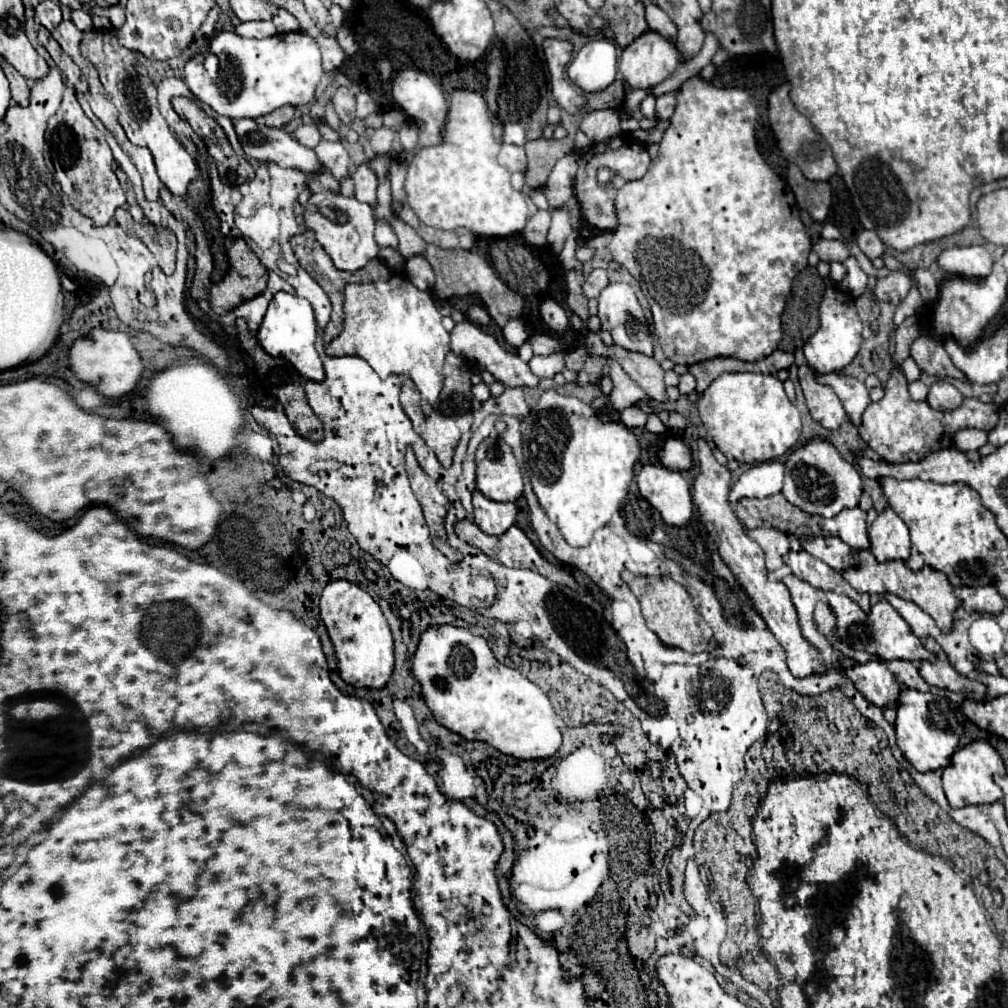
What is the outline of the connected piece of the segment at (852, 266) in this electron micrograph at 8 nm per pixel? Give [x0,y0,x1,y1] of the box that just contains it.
[840,257,866,297]

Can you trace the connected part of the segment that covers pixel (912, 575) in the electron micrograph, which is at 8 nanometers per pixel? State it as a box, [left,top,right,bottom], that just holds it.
[844,549,958,631]

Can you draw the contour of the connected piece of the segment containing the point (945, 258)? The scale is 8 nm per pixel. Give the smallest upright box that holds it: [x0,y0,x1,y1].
[938,245,994,277]

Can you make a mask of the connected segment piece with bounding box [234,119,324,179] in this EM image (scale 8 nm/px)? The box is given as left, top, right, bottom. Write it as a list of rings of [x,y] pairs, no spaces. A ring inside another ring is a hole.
[[[240,119],[240,121],[234,121],[234,127],[236,127],[236,133],[238,133],[238,139],[242,143],[242,149],[248,157],[254,157],[258,161],[264,161],[264,163],[276,163],[280,167],[292,167],[292,169],[298,169],[302,173],[308,175],[308,179],[314,179],[318,173],[322,173],[324,165],[322,161],[316,157],[314,149],[310,147],[304,147],[300,145],[290,133],[286,133],[284,129],[274,129],[274,127],[268,127],[268,125],[260,125],[256,123],[254,119]]]

